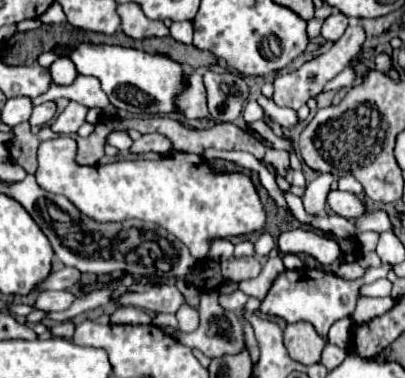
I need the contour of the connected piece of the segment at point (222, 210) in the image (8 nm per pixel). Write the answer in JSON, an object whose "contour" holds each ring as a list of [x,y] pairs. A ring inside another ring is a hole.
{"contour":[[[58,136],[52,140],[44,140],[38,146],[38,170],[36,182],[40,188],[66,196],[84,216],[96,222],[124,222],[124,220],[144,220],[156,222],[164,226],[170,234],[180,238],[190,250],[196,260],[204,260],[210,252],[210,244],[216,238],[232,238],[250,234],[254,230],[264,228],[266,212],[262,200],[250,180],[250,176],[242,172],[216,172],[202,156],[186,154],[186,152],[172,152],[168,158],[162,160],[124,160],[112,162],[106,166],[82,166],[76,162],[76,140],[72,136]]]}

